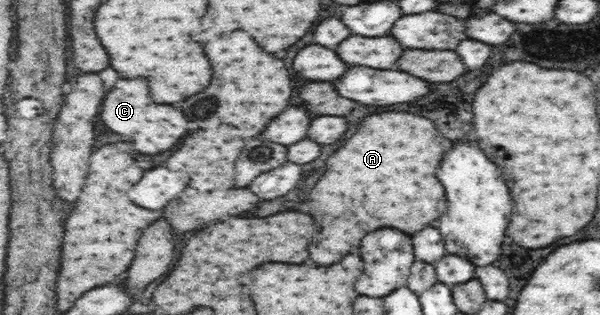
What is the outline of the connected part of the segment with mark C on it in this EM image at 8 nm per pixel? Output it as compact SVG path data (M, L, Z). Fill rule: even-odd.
M144 78L118 80L104 98L100 118L112 132L126 136L126 142L134 142L138 146L136 152L140 154L158 154L174 148L184 136L188 124L188 120L184 120L184 114L178 108L150 102L148 82Z

